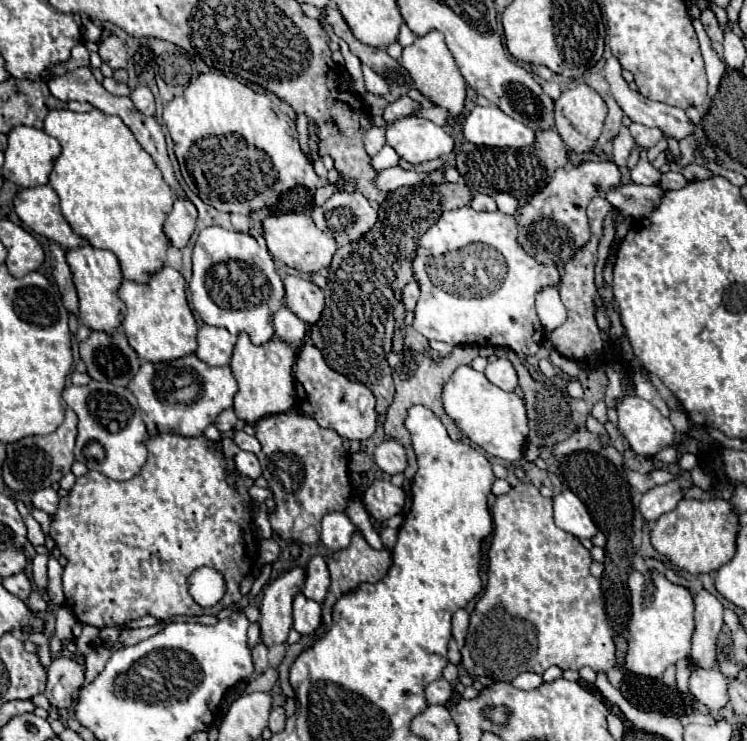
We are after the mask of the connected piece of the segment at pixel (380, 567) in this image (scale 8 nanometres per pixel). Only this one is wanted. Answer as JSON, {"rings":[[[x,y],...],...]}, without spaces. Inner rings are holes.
{"rings":[[[357,531],[353,533],[351,545],[347,549],[327,555],[327,567],[329,567],[329,573],[331,573],[331,587],[329,587],[329,593],[323,601],[323,627],[327,629],[331,625],[331,607],[343,593],[355,589],[361,583],[381,581],[385,577],[389,565],[391,565],[391,553],[389,551],[375,551],[373,547],[367,545],[367,541]]]}

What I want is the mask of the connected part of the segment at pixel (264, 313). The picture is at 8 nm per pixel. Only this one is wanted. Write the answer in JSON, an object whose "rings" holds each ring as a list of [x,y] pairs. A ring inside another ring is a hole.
{"rings":[[[207,227],[193,247],[191,303],[207,325],[225,327],[231,335],[249,335],[253,345],[273,337],[273,315],[283,305],[283,283],[275,273],[273,257],[249,233]]]}

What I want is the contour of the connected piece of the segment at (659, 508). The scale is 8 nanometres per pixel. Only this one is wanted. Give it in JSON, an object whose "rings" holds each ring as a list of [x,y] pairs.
{"rings":[[[677,474],[675,479],[667,485],[655,485],[651,487],[639,501],[639,511],[644,519],[651,523],[657,521],[663,513],[669,513],[675,509],[675,505],[681,501],[679,489],[691,485],[691,479],[688,474]]]}

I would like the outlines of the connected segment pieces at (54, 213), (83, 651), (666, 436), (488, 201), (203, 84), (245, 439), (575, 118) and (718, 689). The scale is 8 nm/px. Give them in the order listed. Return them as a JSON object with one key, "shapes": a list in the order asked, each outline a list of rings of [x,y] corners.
{"shapes":[[[[49,185],[23,189],[15,197],[15,213],[35,233],[59,243],[65,249],[81,247],[87,241],[79,237],[59,211],[59,197]]],[[[83,624],[82,633],[77,638],[77,653],[83,656],[89,654],[90,651],[94,648],[94,644],[92,643],[94,643],[98,638],[99,633],[99,628],[92,625]]],[[[627,395],[617,405],[617,429],[629,441],[631,451],[643,457],[665,449],[675,435],[671,421],[637,395]]],[[[473,193],[473,199],[469,203],[475,211],[495,211],[497,205],[495,201],[489,197],[489,195],[483,195],[483,193]]],[[[219,71],[201,73],[195,81],[191,81],[191,85],[187,85],[179,99],[173,99],[165,105],[163,121],[175,143],[175,157],[179,161],[185,183],[217,211],[251,215],[253,211],[271,207],[281,193],[297,185],[303,185],[311,191],[327,185],[327,181],[313,171],[311,161],[303,153],[295,123],[283,115],[265,93],[253,91],[247,83],[241,83],[235,77],[227,77]]],[[[235,431],[235,437],[233,437],[233,441],[237,443],[237,447],[239,447],[241,451],[251,451],[251,453],[259,453],[259,451],[261,451],[261,445],[259,445],[259,441],[257,441],[255,437],[247,435],[245,431]]],[[[577,85],[573,89],[567,89],[555,101],[555,129],[561,135],[565,147],[575,153],[587,153],[593,149],[595,141],[601,135],[605,115],[607,115],[607,107],[603,99],[587,85]]],[[[693,669],[689,675],[689,693],[709,709],[721,709],[729,701],[727,683],[719,669]]]]}

